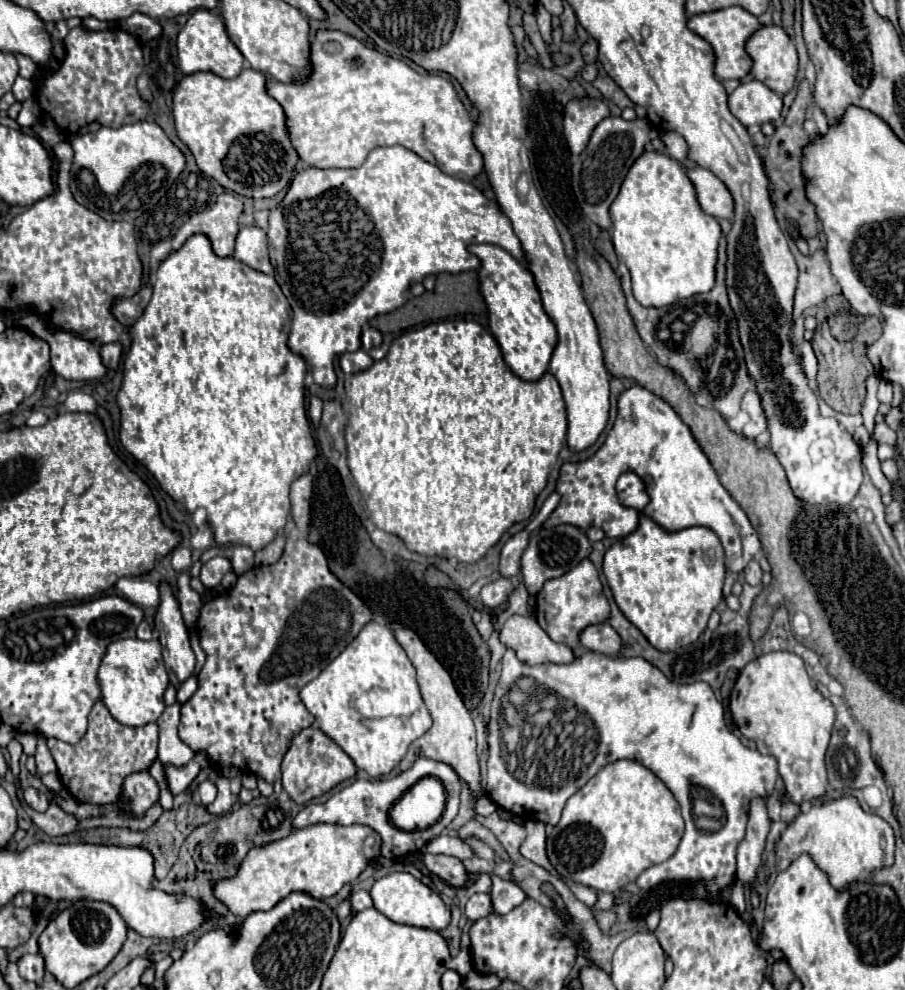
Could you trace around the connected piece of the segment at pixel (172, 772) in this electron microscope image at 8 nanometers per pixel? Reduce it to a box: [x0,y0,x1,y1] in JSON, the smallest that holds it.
[164,752,208,796]

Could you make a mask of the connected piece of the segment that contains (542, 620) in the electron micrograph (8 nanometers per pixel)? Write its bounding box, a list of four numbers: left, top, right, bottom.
[536,558,610,648]

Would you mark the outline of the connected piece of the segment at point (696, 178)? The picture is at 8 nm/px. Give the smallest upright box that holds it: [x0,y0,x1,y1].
[688,166,734,218]

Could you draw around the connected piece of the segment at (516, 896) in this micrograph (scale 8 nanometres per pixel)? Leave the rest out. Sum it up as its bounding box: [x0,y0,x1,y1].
[490,876,526,914]

